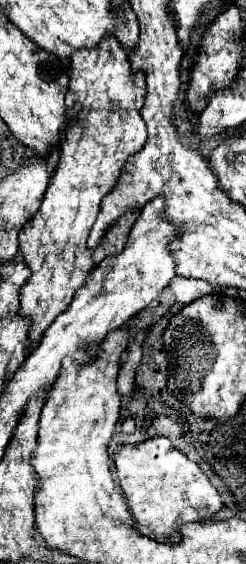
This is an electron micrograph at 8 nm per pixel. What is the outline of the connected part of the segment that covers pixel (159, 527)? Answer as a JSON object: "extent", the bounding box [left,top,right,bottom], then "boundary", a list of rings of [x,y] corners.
{"extent":[113,437,221,543],"boundary":[[[151,437],[139,445],[123,445],[115,451],[113,459],[115,459],[115,481],[123,489],[123,495],[135,519],[135,529],[143,535],[149,535],[151,539],[157,539],[159,543],[179,543],[181,539],[179,527],[183,523],[209,519],[221,507],[221,497],[217,489],[209,483],[207,475],[181,451],[177,451],[165,437]]]}

